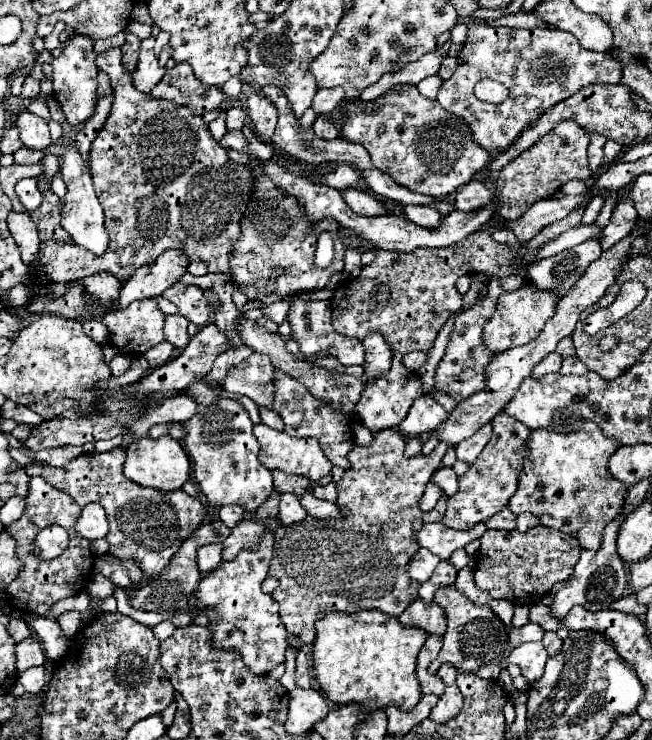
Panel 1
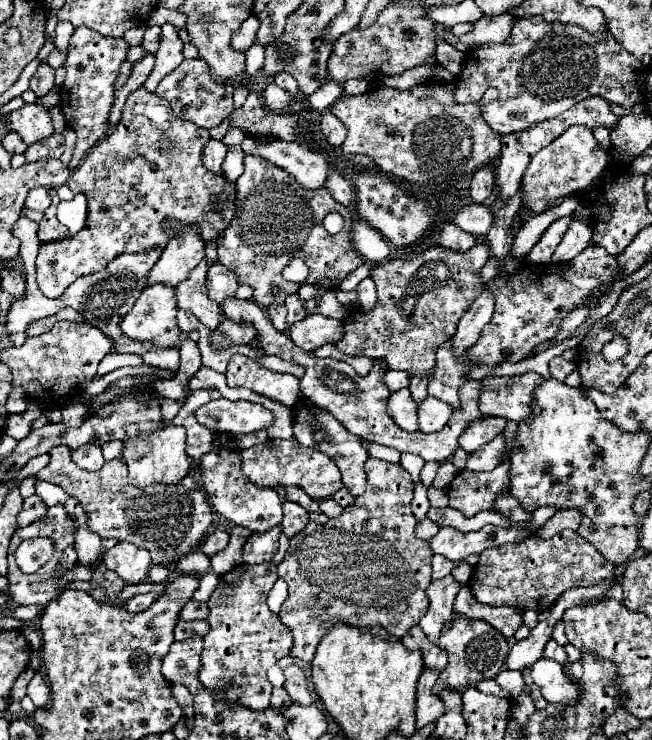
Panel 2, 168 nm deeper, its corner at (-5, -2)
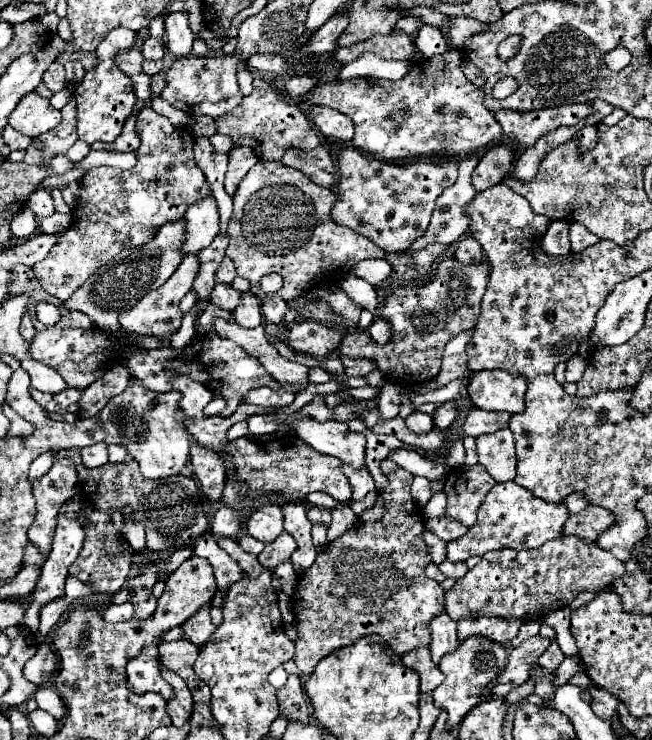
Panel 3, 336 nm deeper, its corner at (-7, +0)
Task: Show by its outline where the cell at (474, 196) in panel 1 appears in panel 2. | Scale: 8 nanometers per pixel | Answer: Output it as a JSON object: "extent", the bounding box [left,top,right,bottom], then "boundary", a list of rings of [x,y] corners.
{"extent":[469,167,495,203],"boundary":[[[481,167],[481,169],[473,175],[471,185],[469,185],[471,199],[473,199],[475,203],[485,203],[485,201],[493,195],[493,187],[495,187],[493,169],[491,169],[491,167]]]}

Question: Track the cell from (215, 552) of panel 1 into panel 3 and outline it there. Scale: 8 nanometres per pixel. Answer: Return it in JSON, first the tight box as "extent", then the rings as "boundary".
{"extent":[211,507,241,537],"boundary":[[[221,507],[211,523],[211,533],[215,537],[237,537],[241,529],[239,515],[231,507]]]}

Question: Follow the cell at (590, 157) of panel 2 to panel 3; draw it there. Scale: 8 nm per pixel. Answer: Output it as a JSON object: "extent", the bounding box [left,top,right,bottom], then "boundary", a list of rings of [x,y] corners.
{"extent":[575,125,597,153],"boundary":[[[589,125],[589,127],[581,129],[579,135],[577,135],[575,139],[579,141],[579,151],[581,151],[581,153],[593,149],[593,145],[597,143],[597,131],[595,131],[595,125]]]}

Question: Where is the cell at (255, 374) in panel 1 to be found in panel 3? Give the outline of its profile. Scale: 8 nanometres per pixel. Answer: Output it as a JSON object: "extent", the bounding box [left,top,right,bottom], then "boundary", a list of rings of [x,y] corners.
{"extent":[125,329,281,409],"boundary":[[[209,329],[205,333],[195,333],[193,335],[193,345],[189,349],[153,349],[153,351],[129,351],[125,365],[129,369],[129,373],[139,379],[147,389],[151,391],[171,391],[173,389],[173,377],[177,377],[179,373],[187,373],[189,377],[193,377],[193,381],[199,381],[207,387],[207,381],[215,385],[215,395],[219,395],[221,399],[225,399],[229,409],[237,409],[239,399],[245,397],[247,391],[255,389],[255,387],[271,387],[271,389],[279,389],[281,385],[263,369],[263,365],[259,365],[257,359],[253,359],[249,353],[245,353],[245,349],[241,349],[237,343],[233,341],[225,341],[223,337],[214,329]]]}

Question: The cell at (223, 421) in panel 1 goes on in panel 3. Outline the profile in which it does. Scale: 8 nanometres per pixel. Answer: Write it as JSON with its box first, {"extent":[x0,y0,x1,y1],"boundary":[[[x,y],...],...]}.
{"extent":[247,505,283,543],"boundary":[[[265,505],[259,511],[251,513],[247,521],[247,533],[261,543],[271,543],[283,531],[283,513],[277,505]]]}

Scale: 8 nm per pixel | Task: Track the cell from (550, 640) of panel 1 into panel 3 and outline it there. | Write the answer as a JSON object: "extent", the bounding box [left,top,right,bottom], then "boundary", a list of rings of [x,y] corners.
{"extent":[537,641,565,671],"boundary":[[[553,641],[553,643],[547,647],[547,651],[545,651],[545,653],[539,657],[539,661],[537,661],[537,663],[539,663],[543,669],[555,671],[563,659],[565,659],[565,655],[561,653],[559,645]]]}

